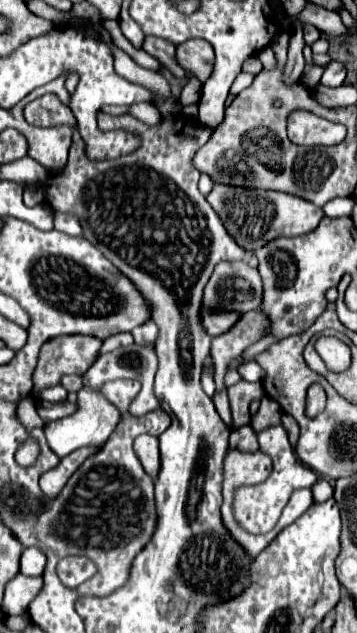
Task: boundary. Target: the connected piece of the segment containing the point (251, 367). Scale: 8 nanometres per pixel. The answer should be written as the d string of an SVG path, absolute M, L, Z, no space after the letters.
M250 360L250 362L240 364L238 366L238 372L248 382L260 382L264 378L264 370L260 368L260 364L256 364L256 360Z

